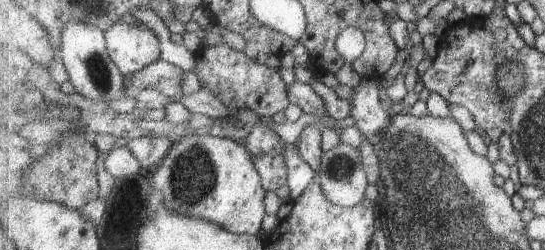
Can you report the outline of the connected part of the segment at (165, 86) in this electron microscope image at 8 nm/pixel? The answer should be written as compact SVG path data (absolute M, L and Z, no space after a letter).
M159 59L131 77L130 85L125 89L126 95L137 99L144 89L153 88L174 100L180 99L184 72L180 67Z

